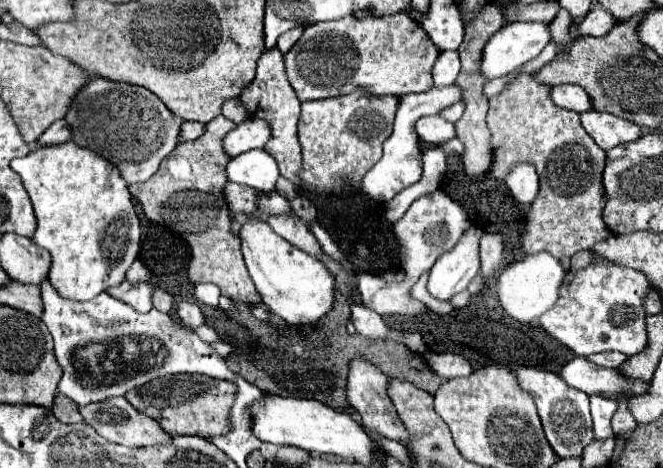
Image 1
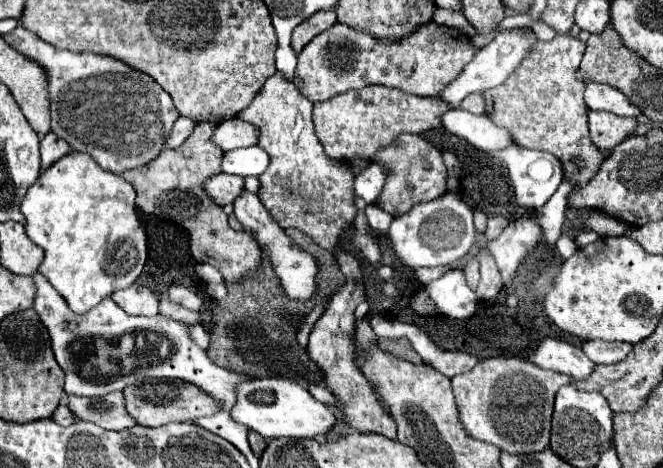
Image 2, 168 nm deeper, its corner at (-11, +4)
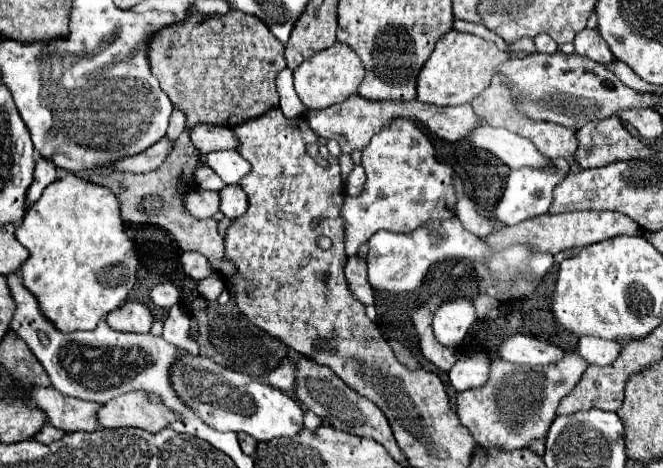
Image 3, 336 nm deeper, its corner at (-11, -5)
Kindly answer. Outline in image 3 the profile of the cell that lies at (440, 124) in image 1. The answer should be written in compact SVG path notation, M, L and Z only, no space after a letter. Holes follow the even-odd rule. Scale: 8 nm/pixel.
M482 125L482 127L472 131L470 141L478 149L494 153L510 169L532 167L532 169L556 173L556 165L552 159L544 157L530 139L524 139L524 137L520 137L508 129Z

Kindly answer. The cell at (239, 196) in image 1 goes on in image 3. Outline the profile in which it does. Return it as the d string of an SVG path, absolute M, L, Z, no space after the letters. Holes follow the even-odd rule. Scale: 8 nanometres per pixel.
M198 187L188 191L188 195L184 195L184 209L196 219L208 219L216 215L220 209L218 191L206 191Z

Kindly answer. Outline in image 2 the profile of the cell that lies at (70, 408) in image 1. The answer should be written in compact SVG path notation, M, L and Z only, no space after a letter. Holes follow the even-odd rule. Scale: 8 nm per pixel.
M62 402L62 404L56 408L56 412L52 414L52 420L58 422L60 426L70 426L70 424L76 422L76 416L72 414L72 410L68 410L68 404Z

